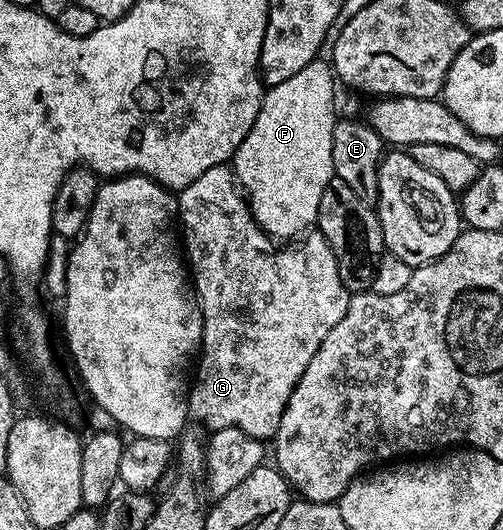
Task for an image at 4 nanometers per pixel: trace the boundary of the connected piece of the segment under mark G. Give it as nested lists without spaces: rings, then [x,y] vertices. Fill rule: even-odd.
[[[220,164],[207,170],[204,174],[199,174],[199,178],[195,178],[195,182],[191,182],[191,186],[180,189],[176,202],[179,224],[183,229],[183,256],[191,269],[191,287],[197,297],[197,305],[201,307],[201,317],[205,320],[199,359],[196,361],[195,375],[192,377],[189,389],[188,419],[206,424],[209,430],[238,428],[243,430],[243,434],[251,434],[256,440],[272,441],[279,430],[283,410],[287,406],[299,378],[303,378],[303,370],[307,370],[307,362],[311,362],[311,358],[315,358],[315,350],[319,350],[319,346],[323,346],[323,338],[327,338],[327,334],[333,329],[335,322],[339,322],[339,318],[343,318],[343,314],[347,314],[351,294],[339,278],[339,266],[335,266],[335,254],[331,254],[331,246],[325,241],[323,234],[316,230],[310,231],[308,235],[296,242],[282,243],[285,244],[282,248],[265,248],[267,237],[254,222],[253,213],[249,210],[248,199],[235,187],[232,167],[225,164]]]

